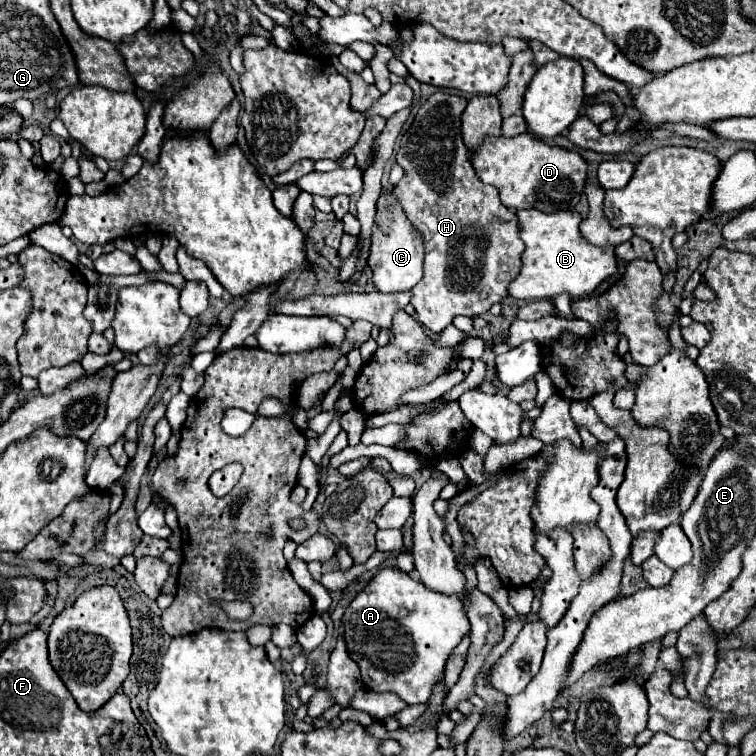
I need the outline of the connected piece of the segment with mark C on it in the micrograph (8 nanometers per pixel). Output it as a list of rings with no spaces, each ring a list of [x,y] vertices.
[[[381,190],[377,200],[377,214],[373,224],[373,244],[369,254],[369,268],[373,270],[373,284],[379,292],[405,292],[411,290],[423,276],[423,238],[421,232],[405,218],[397,198],[391,190]]]

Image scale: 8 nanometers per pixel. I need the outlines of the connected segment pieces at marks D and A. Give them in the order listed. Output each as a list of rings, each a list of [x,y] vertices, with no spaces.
[[[529,134],[513,138],[485,136],[483,144],[471,152],[471,164],[481,182],[499,190],[501,202],[509,210],[537,208],[541,212],[571,210],[577,206],[587,178],[587,164],[577,152],[553,148],[545,142],[533,140]]]
[[[381,568],[375,578],[353,598],[353,602],[343,612],[343,638],[361,670],[363,684],[373,692],[393,692],[407,706],[423,704],[429,700],[439,674],[447,664],[447,656],[461,642],[461,638],[471,630],[469,618],[465,614],[459,598],[447,594],[435,594],[423,582],[413,580],[409,574],[397,568]]]

